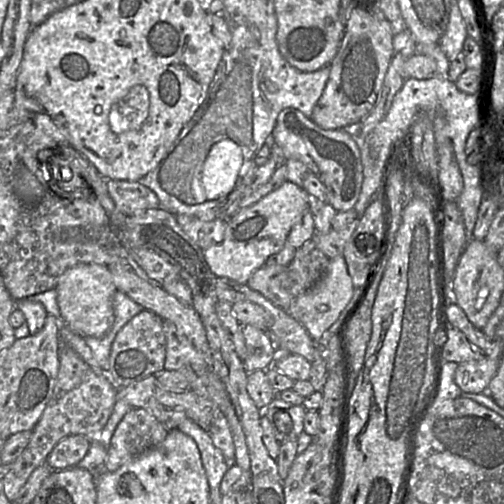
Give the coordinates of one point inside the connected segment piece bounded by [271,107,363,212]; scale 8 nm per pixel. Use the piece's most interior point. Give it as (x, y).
(332, 155)

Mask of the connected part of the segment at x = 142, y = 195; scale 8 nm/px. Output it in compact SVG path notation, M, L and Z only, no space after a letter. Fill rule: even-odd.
M108 180L107 188L116 209L125 216L160 207L157 195L141 182Z

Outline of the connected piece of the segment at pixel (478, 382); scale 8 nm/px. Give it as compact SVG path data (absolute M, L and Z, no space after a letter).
M483 357L458 364L454 382L464 393L479 394L487 391L490 380L500 364L499 358Z

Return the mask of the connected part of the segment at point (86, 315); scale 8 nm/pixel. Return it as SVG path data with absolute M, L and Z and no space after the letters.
M78 264L68 269L57 286L60 322L83 337L103 337L114 323L113 297L117 291L108 267L99 264Z

